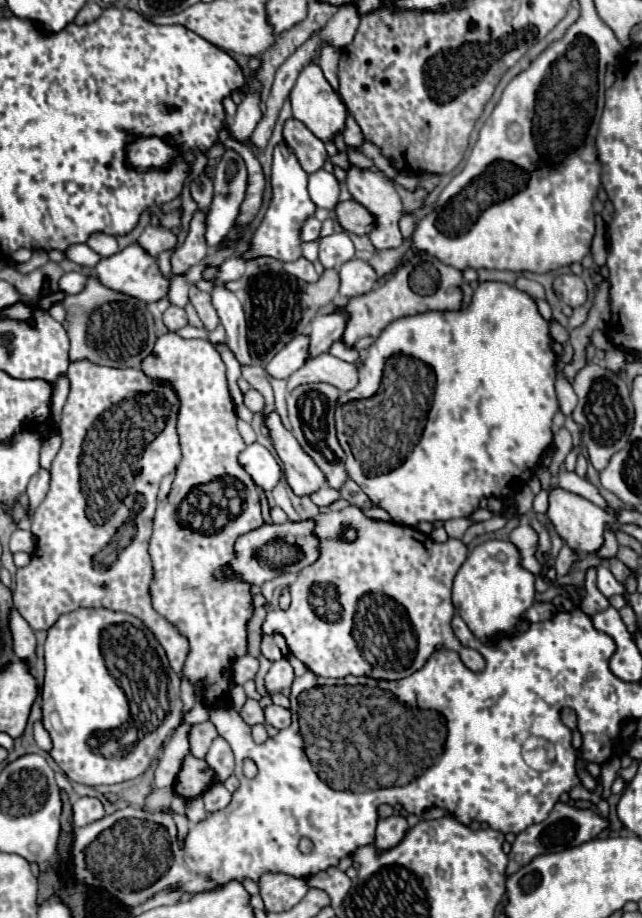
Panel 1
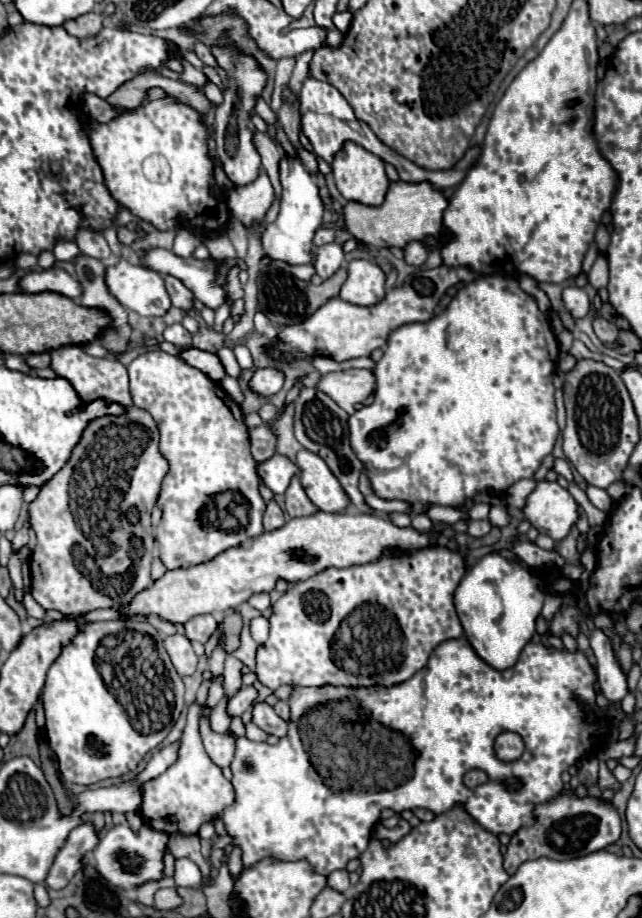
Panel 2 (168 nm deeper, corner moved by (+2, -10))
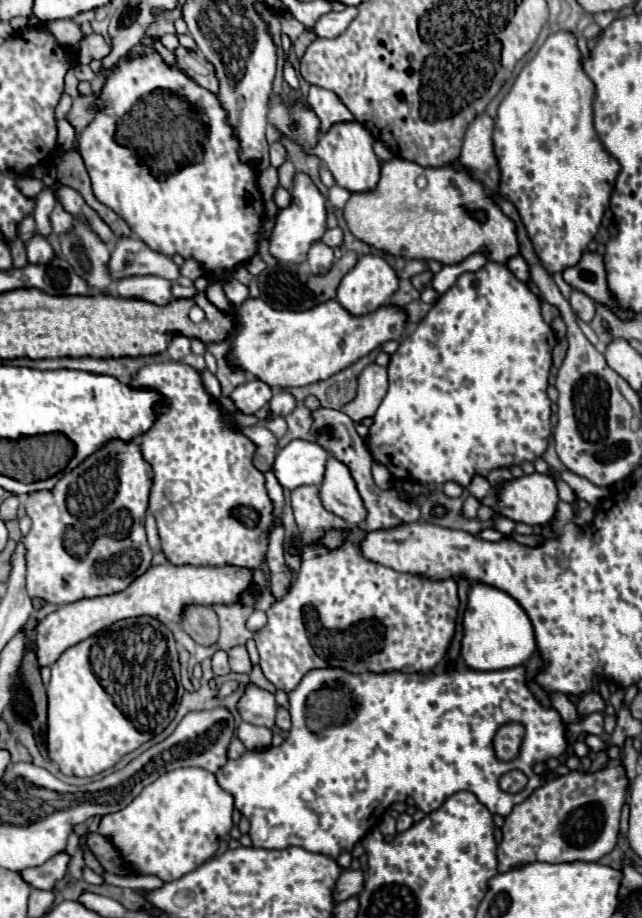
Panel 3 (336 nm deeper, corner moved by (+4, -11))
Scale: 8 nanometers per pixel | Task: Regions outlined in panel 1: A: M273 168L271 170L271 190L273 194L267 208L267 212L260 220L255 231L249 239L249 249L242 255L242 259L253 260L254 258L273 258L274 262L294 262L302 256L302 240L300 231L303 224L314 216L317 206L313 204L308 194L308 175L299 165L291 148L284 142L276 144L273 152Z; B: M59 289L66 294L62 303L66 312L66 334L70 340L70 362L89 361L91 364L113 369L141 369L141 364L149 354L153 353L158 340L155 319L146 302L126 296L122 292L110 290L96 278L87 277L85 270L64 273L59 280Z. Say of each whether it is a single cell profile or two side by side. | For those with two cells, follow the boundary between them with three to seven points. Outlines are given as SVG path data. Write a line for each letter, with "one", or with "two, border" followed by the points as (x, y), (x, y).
A: one
B: two, border (88, 277), (80, 291), (66, 295)

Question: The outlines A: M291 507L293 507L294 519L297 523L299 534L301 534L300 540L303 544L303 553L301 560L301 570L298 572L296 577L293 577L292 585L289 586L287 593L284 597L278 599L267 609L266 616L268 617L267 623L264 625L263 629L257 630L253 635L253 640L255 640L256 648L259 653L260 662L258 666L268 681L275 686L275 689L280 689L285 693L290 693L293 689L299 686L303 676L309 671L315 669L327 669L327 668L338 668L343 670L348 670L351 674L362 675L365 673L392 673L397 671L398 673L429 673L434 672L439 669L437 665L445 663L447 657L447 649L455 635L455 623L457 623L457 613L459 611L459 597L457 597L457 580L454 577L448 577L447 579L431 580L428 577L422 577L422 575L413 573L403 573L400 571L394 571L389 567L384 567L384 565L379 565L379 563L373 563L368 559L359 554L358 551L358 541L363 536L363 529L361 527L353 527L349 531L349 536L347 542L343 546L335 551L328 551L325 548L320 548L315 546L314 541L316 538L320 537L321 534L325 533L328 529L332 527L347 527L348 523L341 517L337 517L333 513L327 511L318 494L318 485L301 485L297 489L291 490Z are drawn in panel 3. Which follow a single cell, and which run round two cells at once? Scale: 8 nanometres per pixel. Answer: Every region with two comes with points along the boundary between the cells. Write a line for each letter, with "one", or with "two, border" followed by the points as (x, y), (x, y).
A: one

